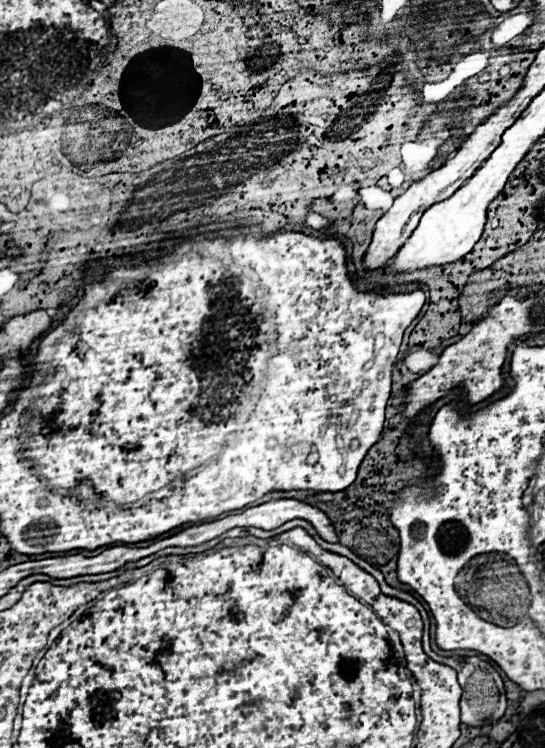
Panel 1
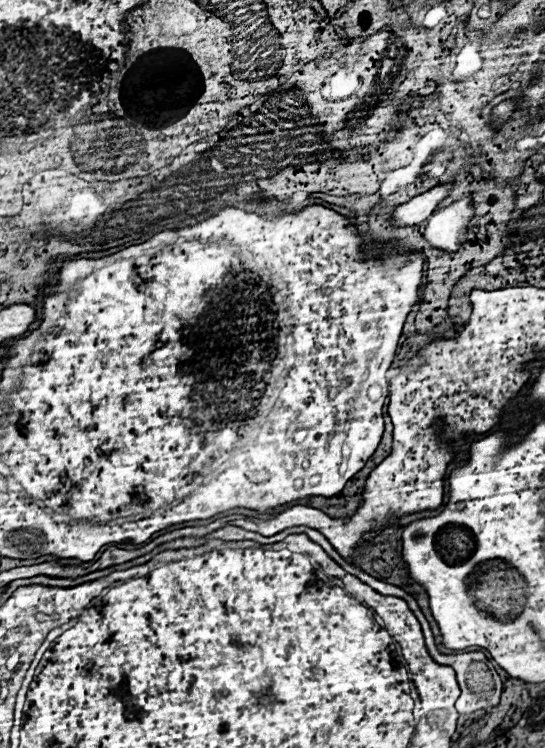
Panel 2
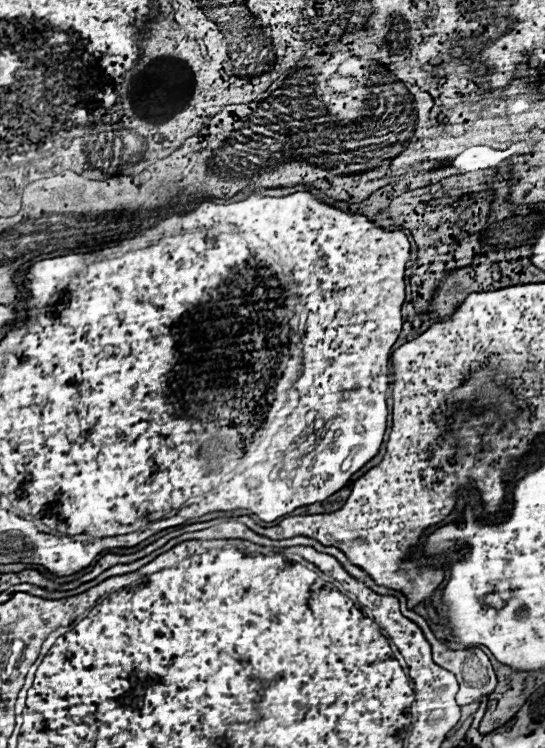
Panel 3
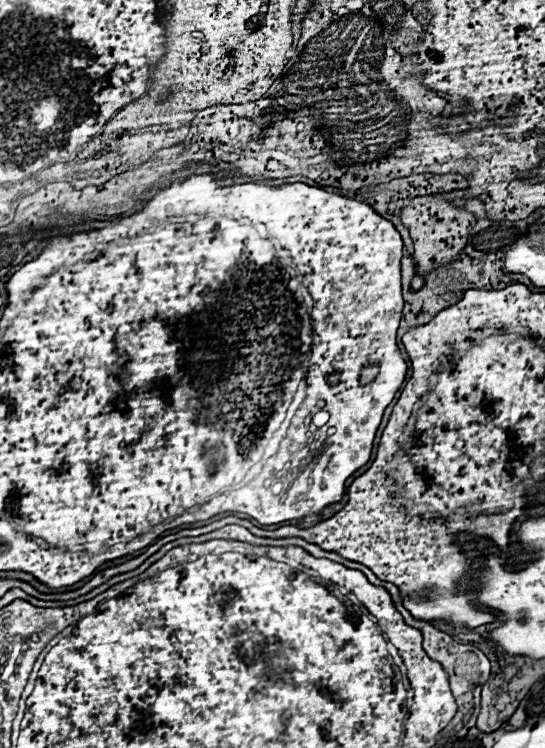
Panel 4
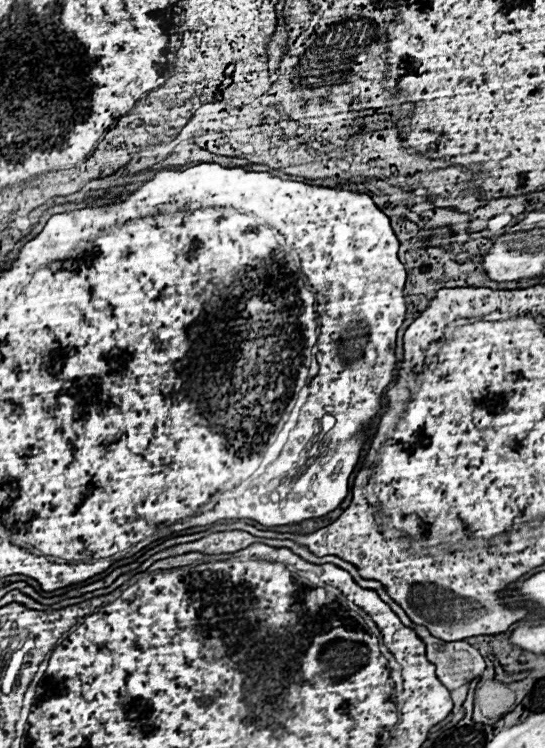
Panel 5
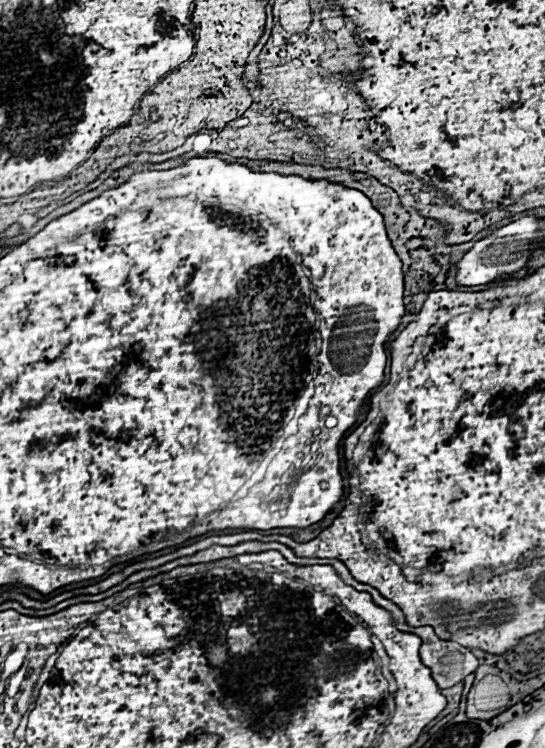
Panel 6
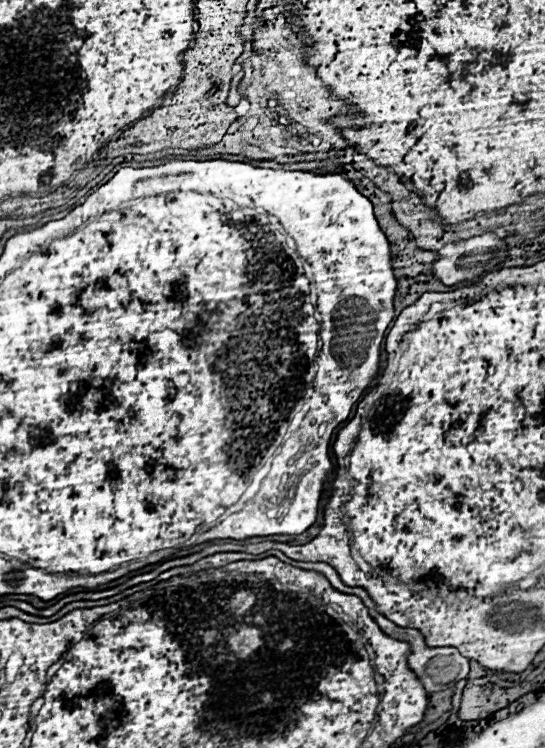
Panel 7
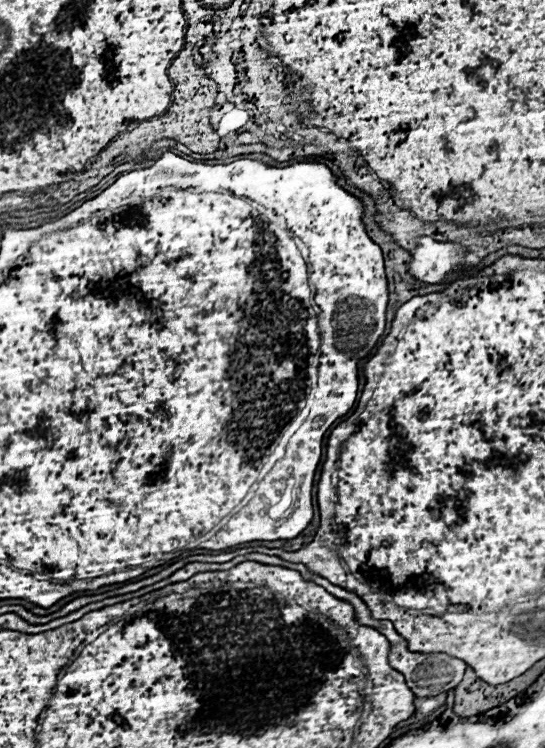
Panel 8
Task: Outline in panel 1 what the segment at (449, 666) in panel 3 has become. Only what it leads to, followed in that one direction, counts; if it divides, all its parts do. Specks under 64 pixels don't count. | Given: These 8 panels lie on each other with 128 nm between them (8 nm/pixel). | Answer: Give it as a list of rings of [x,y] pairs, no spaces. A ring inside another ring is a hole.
[[[415,606],[419,611],[423,621],[422,646],[424,652],[434,661],[450,666],[454,670],[458,670],[458,682],[462,686],[462,700],[460,700],[460,708],[462,708],[462,722],[468,726],[478,726],[482,728],[486,720],[500,720],[506,712],[506,698],[504,698],[504,684],[500,680],[500,674],[496,672],[496,668],[484,660],[480,660],[478,656],[472,658],[463,658],[459,656],[442,657],[437,655],[430,645],[430,625],[431,621],[428,612]]]

